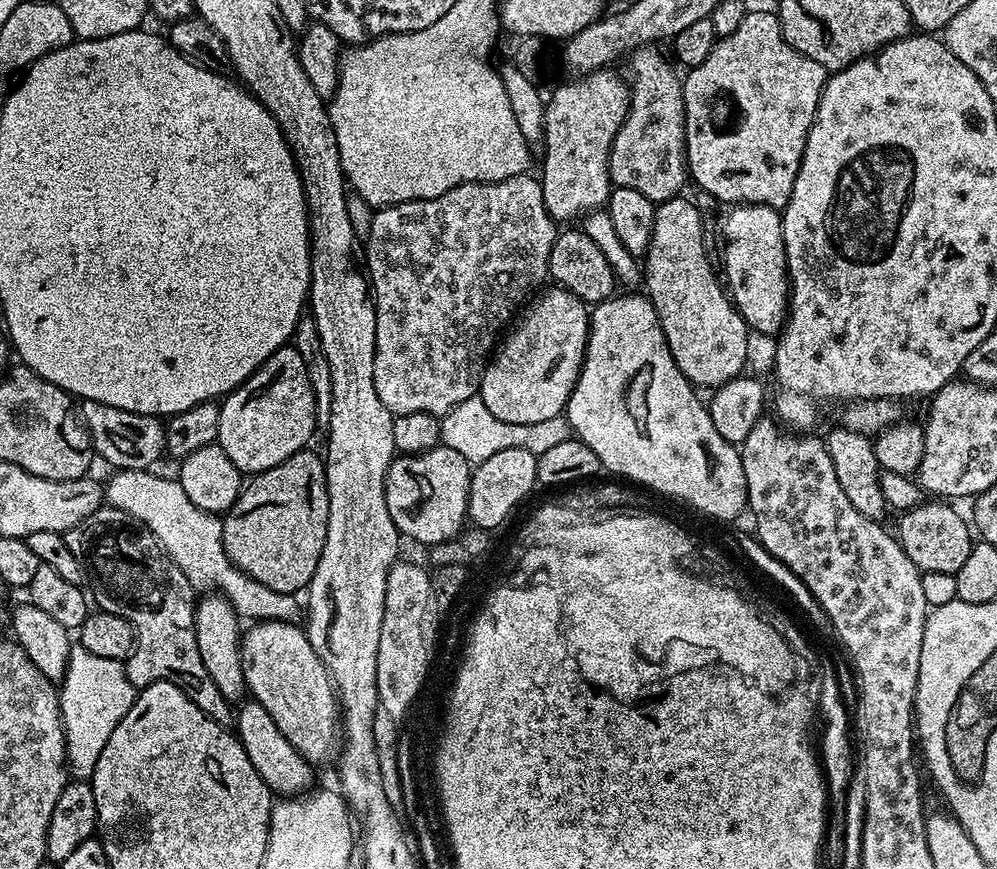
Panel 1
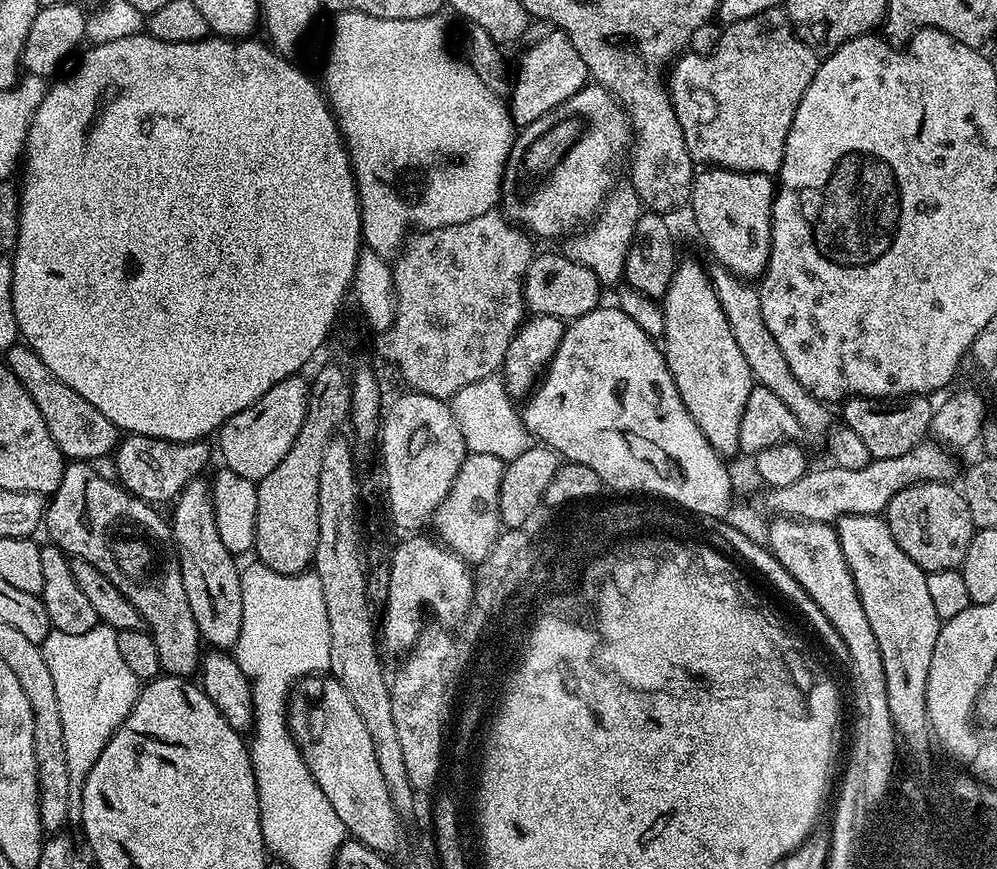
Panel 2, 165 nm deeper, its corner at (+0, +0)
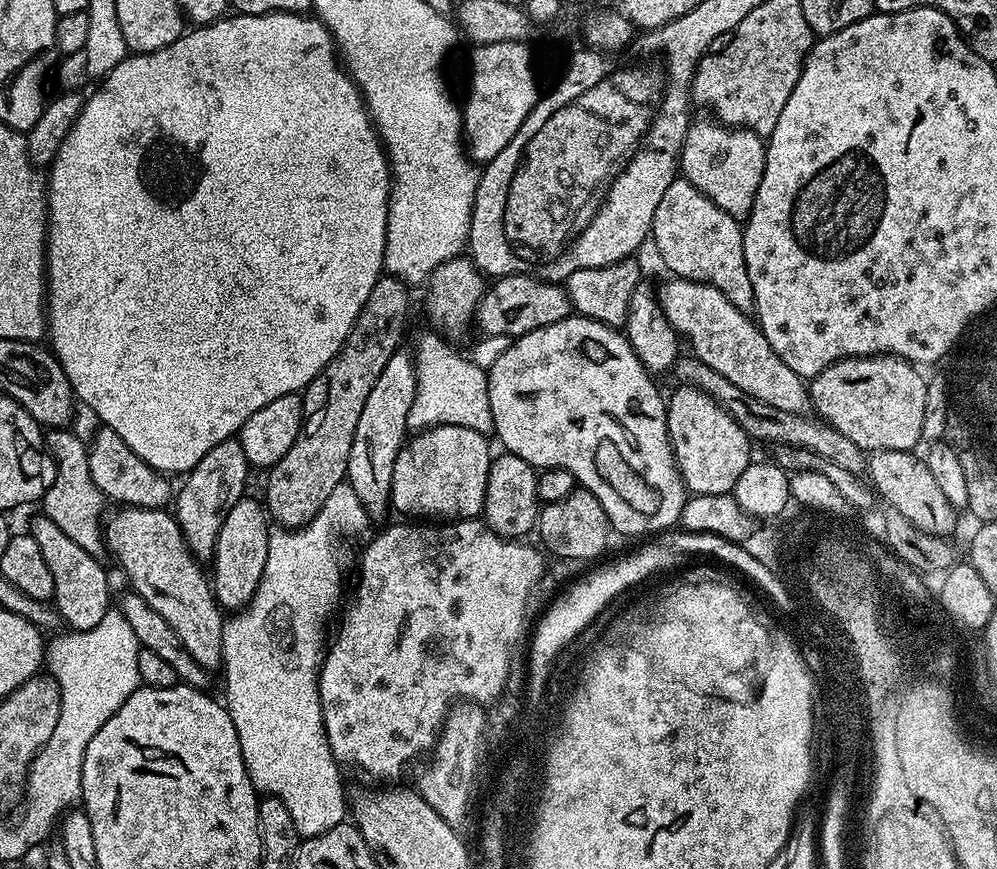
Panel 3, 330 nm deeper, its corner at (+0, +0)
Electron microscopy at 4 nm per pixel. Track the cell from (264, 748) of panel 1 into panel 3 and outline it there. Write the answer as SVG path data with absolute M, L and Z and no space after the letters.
M120 506L115 509L112 517L107 517L103 525L103 541L107 551L116 555L124 576L128 579L127 587L137 592L157 614L162 614L166 622L170 622L170 630L178 634L182 646L190 650L190 658L209 670L219 669L224 663L222 654L222 630L226 619L225 613L216 602L216 593L212 590L209 577L202 569L201 561L188 549L184 535L175 515L164 508L129 508Z

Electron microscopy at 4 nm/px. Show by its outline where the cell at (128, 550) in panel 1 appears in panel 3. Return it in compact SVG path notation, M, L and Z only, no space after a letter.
M53 428L46 436L46 451L54 465L54 475L40 504L43 506L43 515L57 523L87 553L99 557L106 546L102 529L106 498L98 490L98 486L94 486L94 478L90 478L88 444L68 428Z

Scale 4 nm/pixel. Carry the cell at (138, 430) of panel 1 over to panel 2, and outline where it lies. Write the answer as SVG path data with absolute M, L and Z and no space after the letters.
M23 342L13 344L6 353L6 363L14 378L18 378L30 398L34 398L34 406L38 406L38 414L42 414L42 422L46 422L50 438L54 438L58 450L65 458L69 461L91 462L115 453L122 436L120 429L114 426L114 422L110 422L110 418L106 418L106 414L94 410L94 406L90 406L90 402L82 398L82 394L70 390L70 386L62 382L62 378L54 378L54 374L46 370L32 348Z

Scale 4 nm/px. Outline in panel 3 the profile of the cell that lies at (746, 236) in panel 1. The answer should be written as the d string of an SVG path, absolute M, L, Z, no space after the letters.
M693 119L680 151L679 171L683 179L706 194L726 214L743 221L754 206L758 186L764 173L765 141L747 128L725 126L715 119Z

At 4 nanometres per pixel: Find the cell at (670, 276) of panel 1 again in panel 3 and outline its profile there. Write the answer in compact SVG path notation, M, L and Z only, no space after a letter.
M680 386L671 397L666 400L668 409L668 436L672 440L672 453L684 479L685 489L693 496L726 496L738 482L742 470L753 459L749 436L742 426L731 417L720 402L710 397L702 389L691 386Z

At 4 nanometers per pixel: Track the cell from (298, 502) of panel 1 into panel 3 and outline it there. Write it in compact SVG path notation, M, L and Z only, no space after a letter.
M387 274L381 275L379 282L374 286L374 290L370 290L370 298L366 302L366 306L358 314L358 318L354 322L354 326L350 330L350 334L346 338L346 342L342 346L340 353L327 364L320 373L315 376L308 387L302 393L304 402L304 423L300 425L300 433L294 442L294 446L290 446L290 450L286 450L286 454L282 454L282 458L277 464L267 469L268 476L268 500L266 499L266 511L273 521L282 528L303 528L309 524L318 514L318 510L322 510L322 506L326 502L326 498L330 498L330 494L334 490L334 486L345 483L348 474L348 463L350 462L350 446L354 446L354 430L358 426L358 417L362 414L362 406L366 406L366 398L370 398L370 390L374 390L374 382L378 382L378 374L382 374L382 370L386 370L386 362L390 362L390 358L401 347L400 339L404 336L404 327L408 324L408 292L403 280L398 280L394 276Z

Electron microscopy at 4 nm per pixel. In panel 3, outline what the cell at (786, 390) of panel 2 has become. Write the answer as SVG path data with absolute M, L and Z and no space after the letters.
M677 178L670 182L670 186L666 186L666 194L662 194L658 210L654 210L650 240L651 243L656 243L656 252L660 255L660 260L672 271L670 273L673 277L709 284L720 290L738 310L747 314L755 309L754 286L750 286L750 274L746 270L744 229L741 221L726 214L726 210L714 206L712 199L702 194L702 190L695 188L689 180Z

